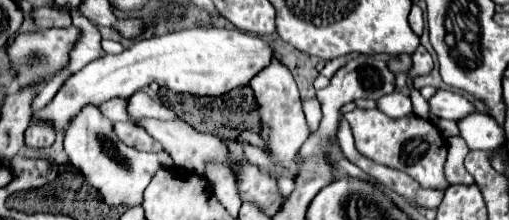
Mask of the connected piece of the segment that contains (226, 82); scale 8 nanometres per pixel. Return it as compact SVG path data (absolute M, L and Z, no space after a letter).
M193 27L183 31L165 33L159 37L147 37L135 41L129 49L119 55L105 55L79 73L71 75L55 99L35 119L51 119L55 129L65 129L71 115L87 103L101 105L111 97L131 97L135 91L149 83L167 87L175 93L189 95L223 95L235 87L245 87L249 81L273 61L275 49L269 41L259 35L249 35L239 29L217 29L217 27Z

